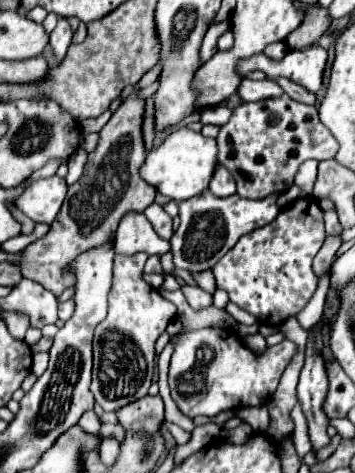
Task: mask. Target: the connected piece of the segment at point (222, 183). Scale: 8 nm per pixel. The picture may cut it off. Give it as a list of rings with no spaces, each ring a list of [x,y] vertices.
[[[216,166],[216,172],[212,174],[210,180],[210,192],[224,198],[224,196],[232,196],[236,192],[236,184],[232,180],[232,174],[224,168],[224,166]]]

